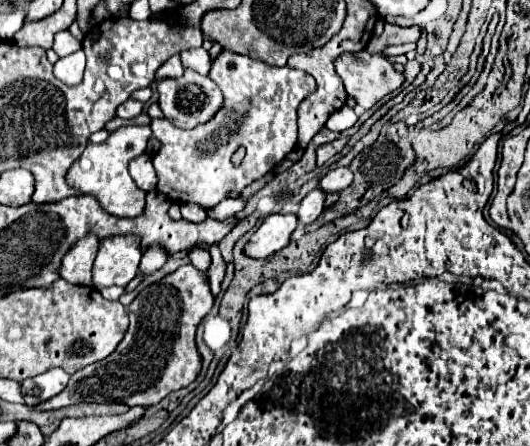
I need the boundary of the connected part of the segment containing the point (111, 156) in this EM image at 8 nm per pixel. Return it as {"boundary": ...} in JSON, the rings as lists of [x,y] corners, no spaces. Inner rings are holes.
{"boundary":[[[119,127],[111,133],[111,139],[93,145],[89,143],[81,157],[69,167],[65,181],[75,187],[83,195],[91,195],[99,201],[99,205],[115,217],[139,217],[145,213],[145,197],[147,191],[139,189],[129,175],[129,161],[143,155],[147,151],[147,143],[151,139],[151,127]]]}

